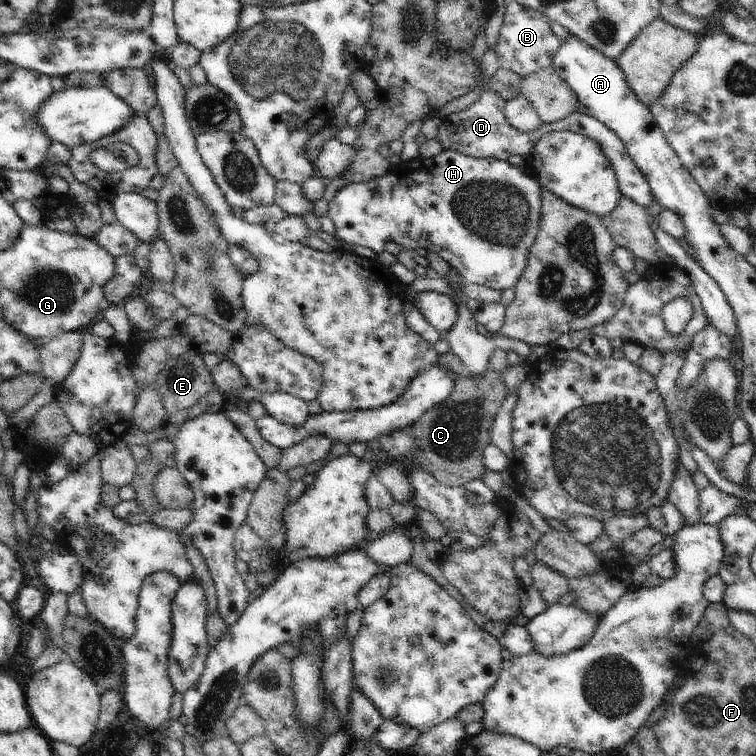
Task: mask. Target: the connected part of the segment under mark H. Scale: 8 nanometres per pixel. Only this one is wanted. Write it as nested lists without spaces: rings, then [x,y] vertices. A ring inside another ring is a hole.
[[[450,148],[434,158],[419,156],[390,168],[382,178],[348,183],[336,192],[327,212],[334,224],[336,240],[368,248],[376,254],[385,251],[386,242],[396,242],[402,249],[423,248],[436,252],[468,284],[475,283],[500,292],[516,286],[526,268],[540,225],[542,192],[532,174],[509,161],[473,158]]]

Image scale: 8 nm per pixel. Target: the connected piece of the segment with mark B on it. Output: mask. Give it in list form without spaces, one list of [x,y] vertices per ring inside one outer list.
[[[511,1],[505,11],[500,34],[496,40],[496,56],[502,69],[508,69],[520,78],[536,74],[553,66],[556,50],[560,48],[558,36],[552,32],[548,19],[544,14],[529,7],[524,7],[518,2]]]

